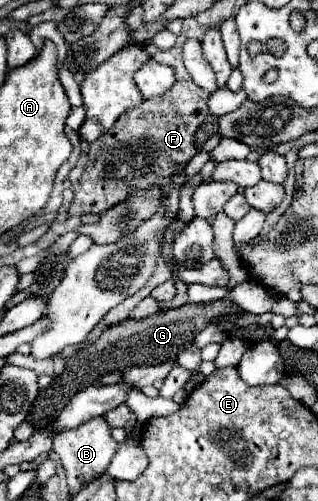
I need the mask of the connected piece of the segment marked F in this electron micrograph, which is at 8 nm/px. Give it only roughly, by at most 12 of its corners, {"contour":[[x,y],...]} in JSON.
{"contour":[[189,79],[91,143],[67,217],[105,213],[197,155]]}

